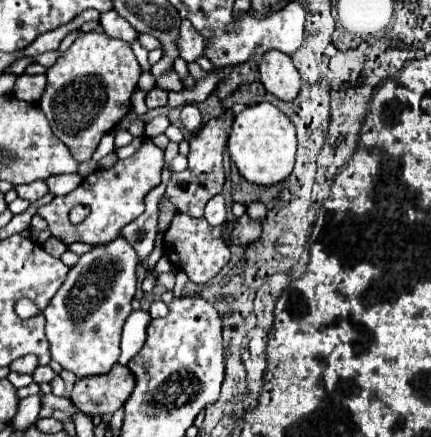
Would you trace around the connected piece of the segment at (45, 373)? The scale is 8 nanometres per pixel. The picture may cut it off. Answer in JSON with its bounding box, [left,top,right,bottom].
[34,365,58,383]

